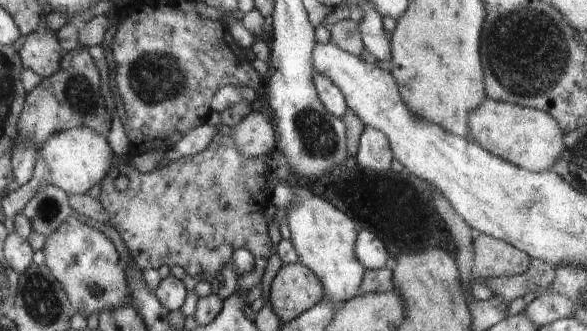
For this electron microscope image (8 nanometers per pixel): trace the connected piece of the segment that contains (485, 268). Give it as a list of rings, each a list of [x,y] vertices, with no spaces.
[[[483,233],[473,239],[473,280],[522,275],[528,271],[530,263],[529,256],[505,241]]]

